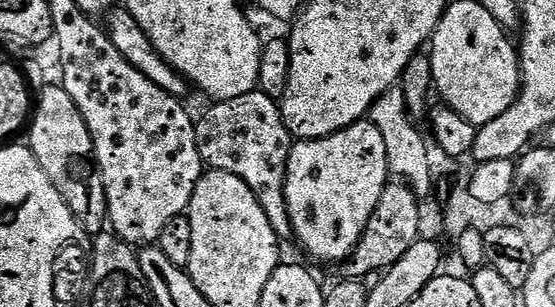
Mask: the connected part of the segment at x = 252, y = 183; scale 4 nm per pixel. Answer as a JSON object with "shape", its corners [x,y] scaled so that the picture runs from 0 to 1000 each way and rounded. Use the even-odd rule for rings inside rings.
{"shape":[[[458,296],[445,309],[431,309],[423,322],[393,329],[378,339],[378,355],[353,397],[355,476],[364,528],[377,550],[409,557],[445,596],[467,648],[467,674],[474,674],[474,700],[488,726],[501,779],[528,772],[528,730],[521,723],[521,691],[514,658],[514,573],[517,570],[517,518],[524,505],[532,453],[521,436],[521,420],[506,381],[506,345],[494,319],[483,316],[479,303]]]}

